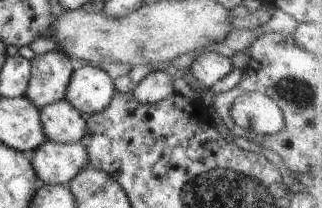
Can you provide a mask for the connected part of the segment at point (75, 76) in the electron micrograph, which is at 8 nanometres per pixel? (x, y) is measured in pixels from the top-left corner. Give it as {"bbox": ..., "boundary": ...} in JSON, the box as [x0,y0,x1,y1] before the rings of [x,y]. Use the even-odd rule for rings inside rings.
{"bbox":[65,64,115,117],"boundary":[[[86,64],[73,71],[65,99],[87,117],[104,110],[115,90],[114,80],[106,71]]]}

